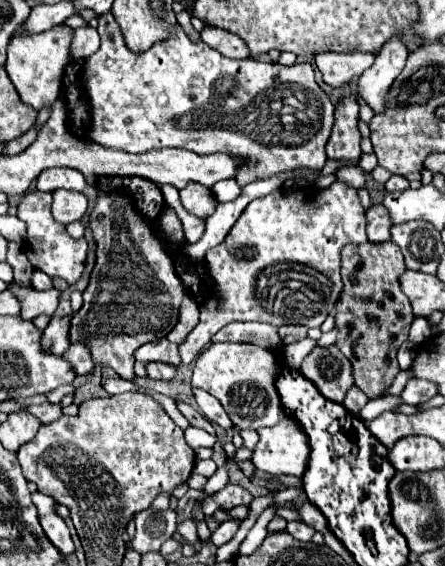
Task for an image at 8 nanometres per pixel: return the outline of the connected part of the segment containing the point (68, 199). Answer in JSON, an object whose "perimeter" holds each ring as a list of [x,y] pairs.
{"perimeter":[[[58,189],[52,193],[54,203],[52,203],[52,215],[58,223],[68,225],[74,221],[80,221],[86,215],[88,209],[88,199],[84,193],[74,193],[66,189]]]}

